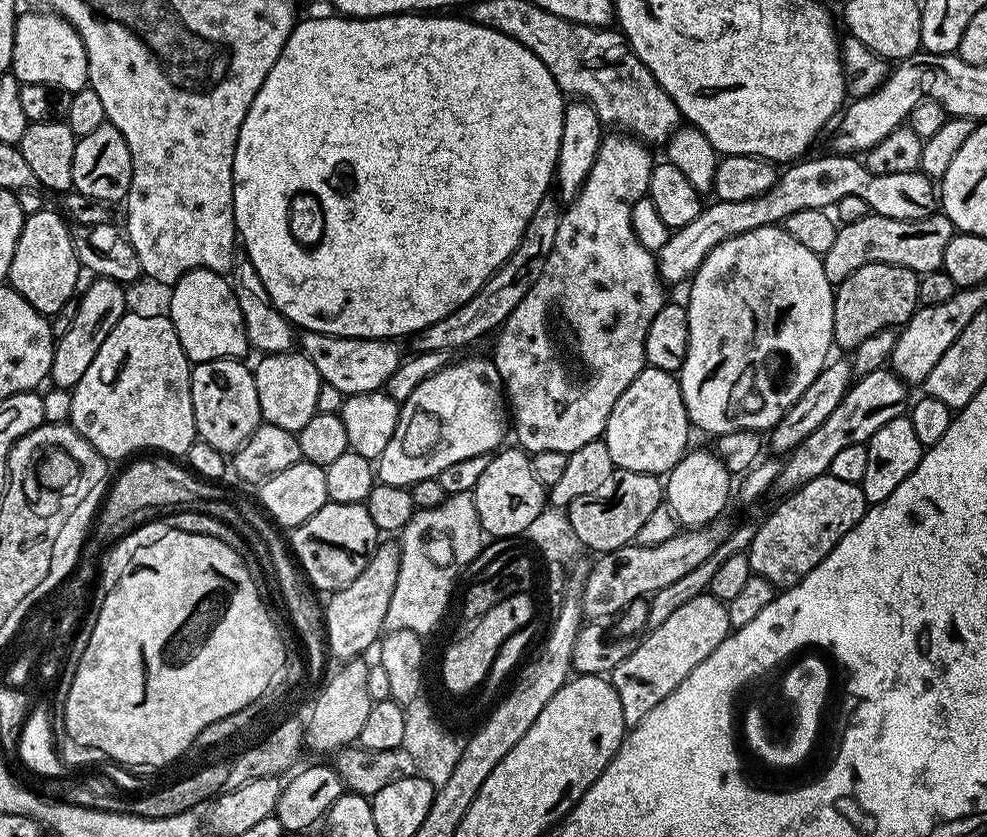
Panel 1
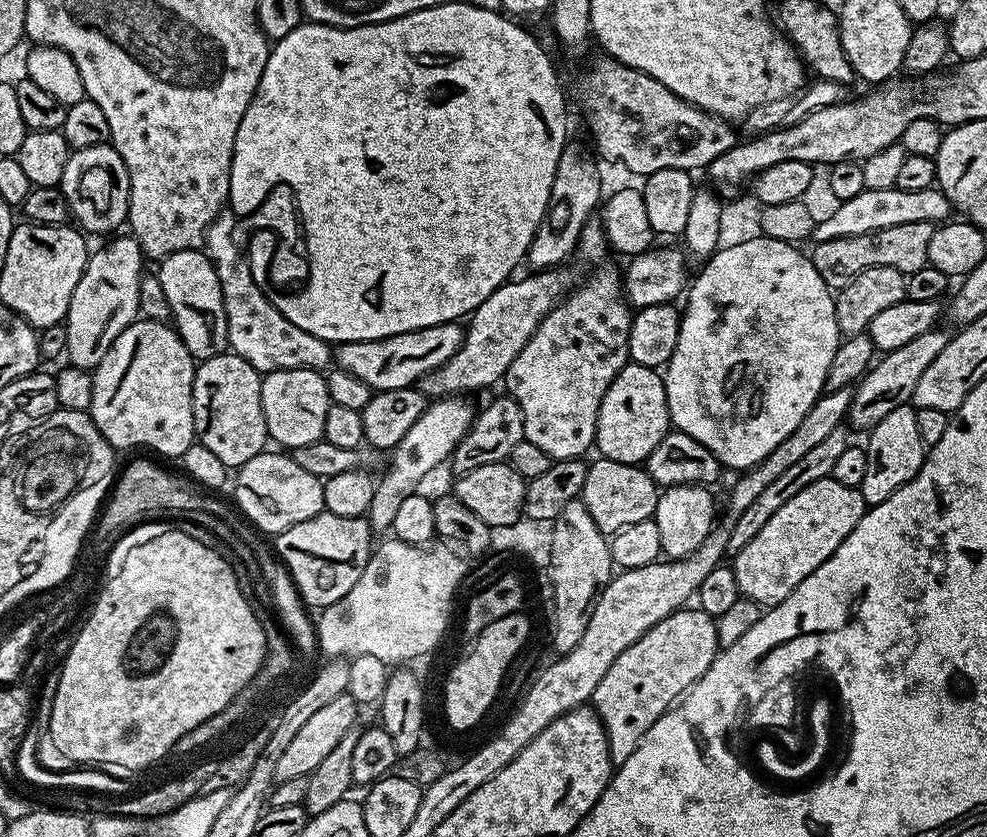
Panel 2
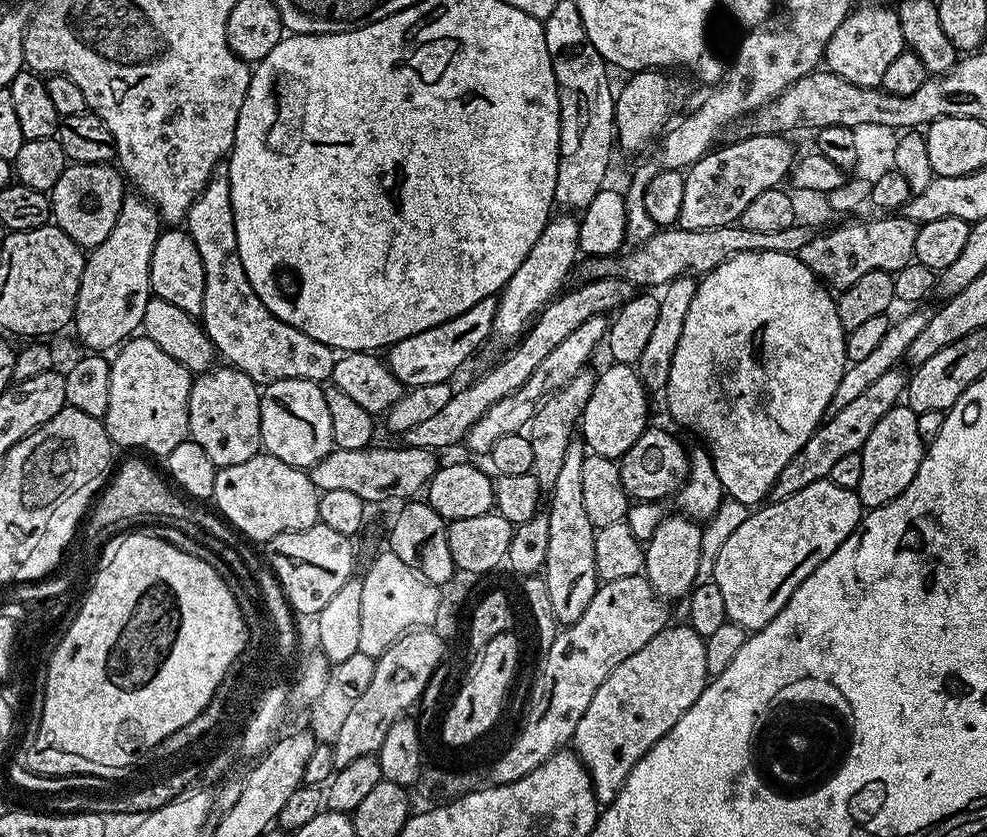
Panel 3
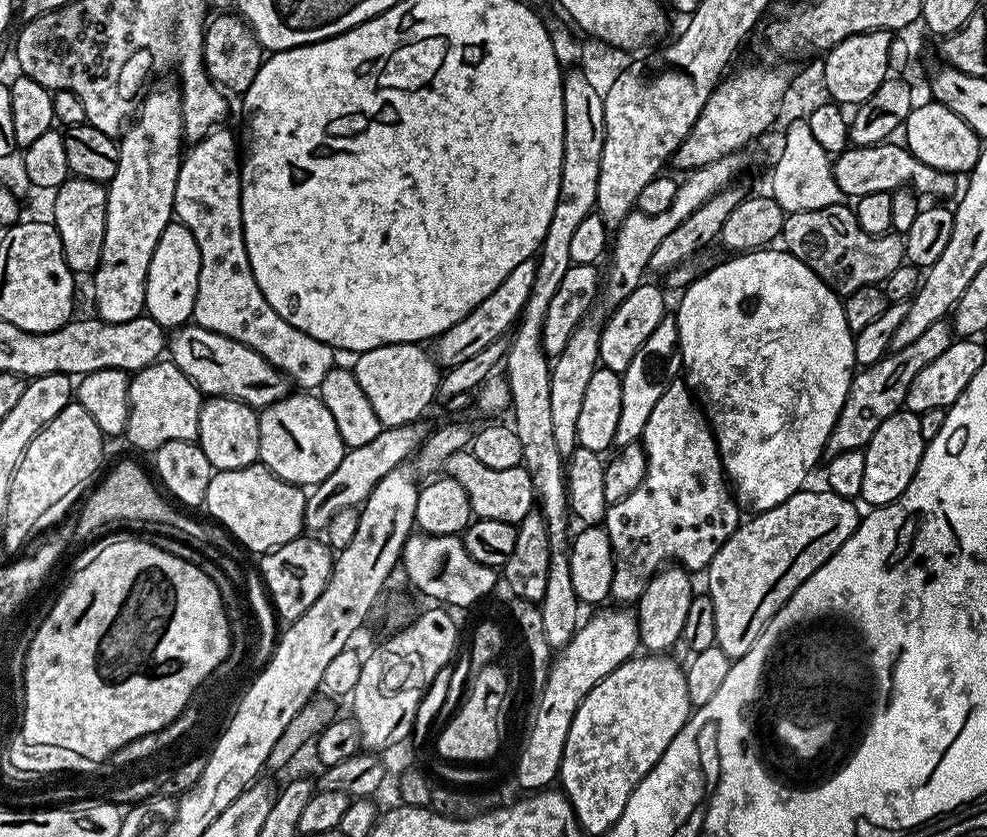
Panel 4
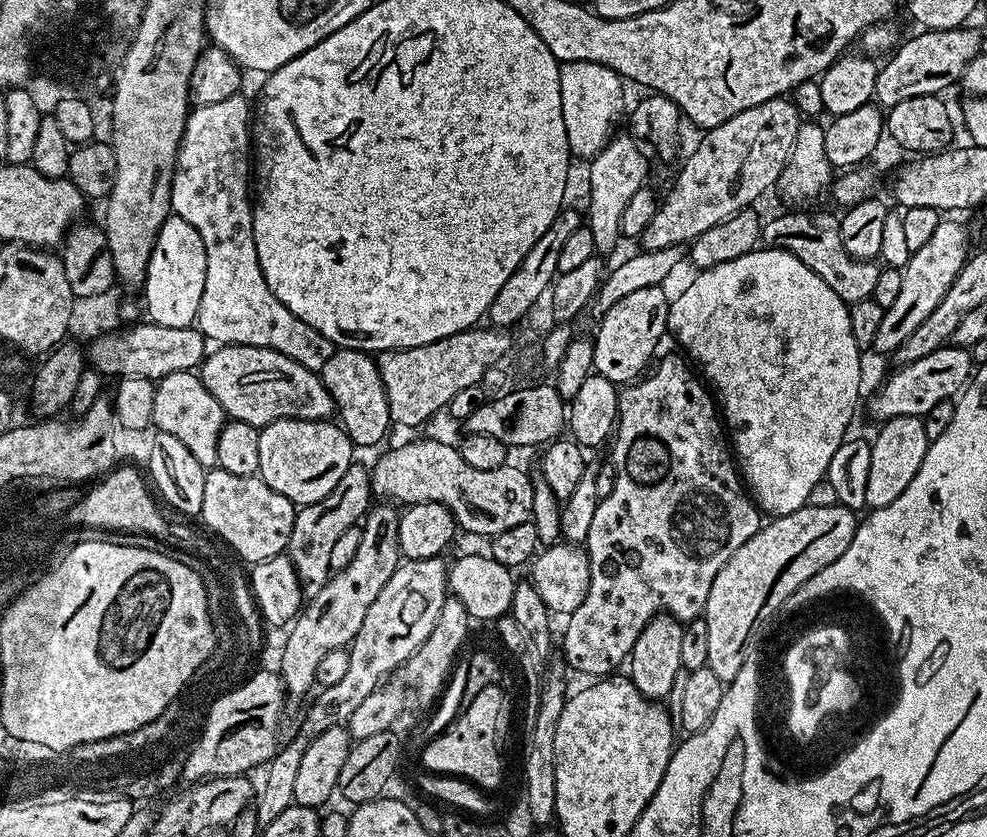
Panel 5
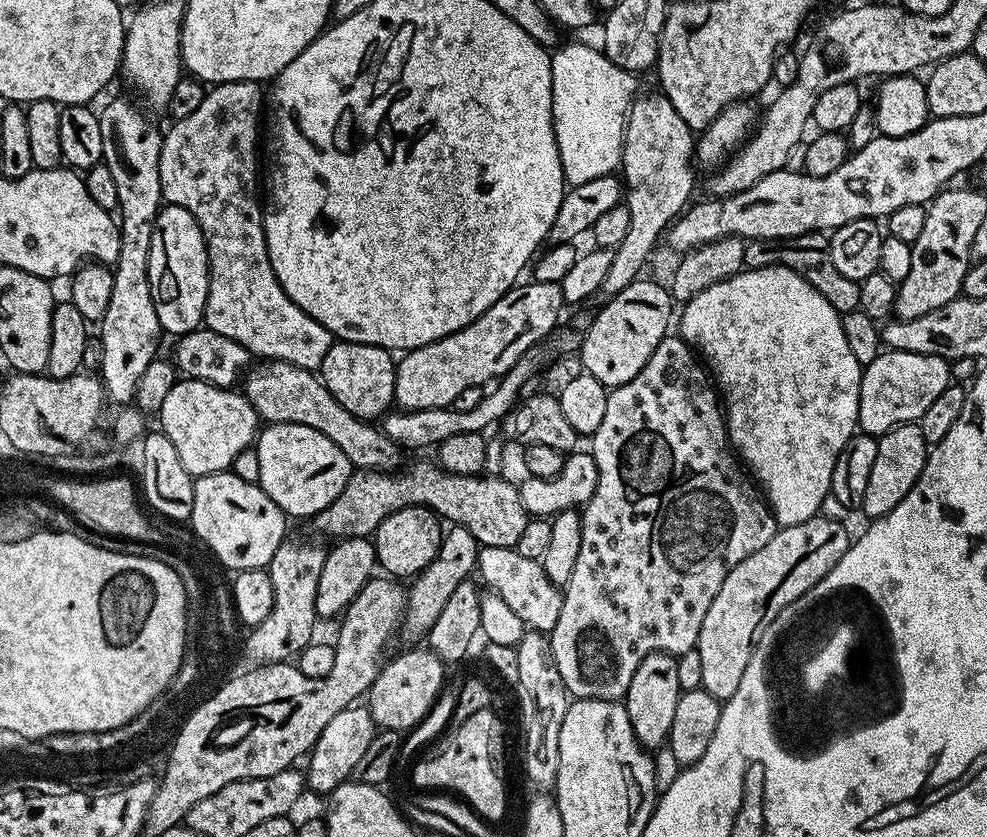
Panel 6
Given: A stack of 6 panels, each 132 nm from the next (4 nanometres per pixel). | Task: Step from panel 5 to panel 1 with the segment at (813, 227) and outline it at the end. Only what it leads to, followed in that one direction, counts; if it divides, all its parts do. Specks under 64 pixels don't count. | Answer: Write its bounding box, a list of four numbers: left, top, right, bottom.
[822,214,954,286]

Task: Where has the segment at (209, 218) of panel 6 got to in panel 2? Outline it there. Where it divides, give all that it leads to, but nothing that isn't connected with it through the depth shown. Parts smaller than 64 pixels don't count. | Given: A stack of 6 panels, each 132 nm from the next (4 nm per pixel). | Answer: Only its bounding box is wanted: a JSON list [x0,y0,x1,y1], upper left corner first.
[202,212,333,374]

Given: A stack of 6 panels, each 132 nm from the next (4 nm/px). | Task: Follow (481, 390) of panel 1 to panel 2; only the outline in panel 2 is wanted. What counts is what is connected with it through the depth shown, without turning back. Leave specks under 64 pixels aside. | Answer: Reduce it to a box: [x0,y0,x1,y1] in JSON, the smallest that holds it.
[366,398,474,534]

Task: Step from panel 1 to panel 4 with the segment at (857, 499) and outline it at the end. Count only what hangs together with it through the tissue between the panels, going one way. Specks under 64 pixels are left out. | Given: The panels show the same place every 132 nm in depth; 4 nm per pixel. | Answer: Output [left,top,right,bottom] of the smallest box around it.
[706,490,862,661]

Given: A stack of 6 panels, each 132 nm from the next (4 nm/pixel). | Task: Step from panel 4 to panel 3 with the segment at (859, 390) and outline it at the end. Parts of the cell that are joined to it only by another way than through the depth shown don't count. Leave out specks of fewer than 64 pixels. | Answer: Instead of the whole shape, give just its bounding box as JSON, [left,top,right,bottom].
[770,367,909,500]

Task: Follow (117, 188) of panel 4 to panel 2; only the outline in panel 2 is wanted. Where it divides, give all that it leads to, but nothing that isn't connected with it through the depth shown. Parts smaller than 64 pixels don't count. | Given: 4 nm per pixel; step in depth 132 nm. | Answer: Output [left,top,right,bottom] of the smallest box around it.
[66,234,146,370]

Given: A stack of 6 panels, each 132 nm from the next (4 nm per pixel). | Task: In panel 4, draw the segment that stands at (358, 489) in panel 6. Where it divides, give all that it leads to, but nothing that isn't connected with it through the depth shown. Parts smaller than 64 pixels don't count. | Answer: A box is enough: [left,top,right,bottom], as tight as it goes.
[444,450,536,525]

